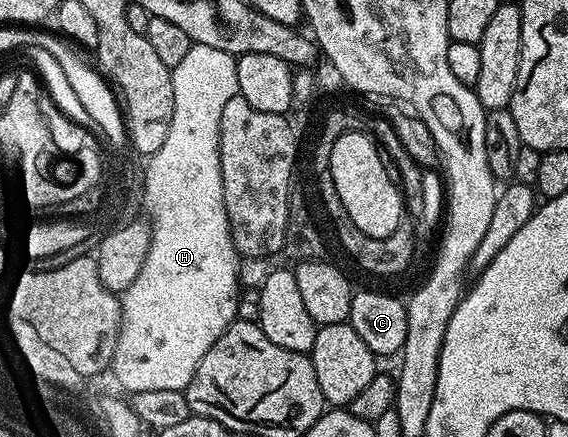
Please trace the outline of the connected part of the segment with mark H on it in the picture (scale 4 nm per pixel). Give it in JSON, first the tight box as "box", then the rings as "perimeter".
{"box":[113,44,241,394],"perimeter":[[[192,44],[189,54],[185,54],[185,59],[179,62],[175,68],[170,69],[171,81],[173,82],[173,118],[169,122],[169,134],[161,146],[161,150],[149,157],[146,161],[145,171],[147,172],[150,208],[154,211],[158,221],[158,232],[156,232],[154,248],[152,248],[150,260],[147,261],[147,268],[141,270],[127,291],[122,293],[121,303],[123,305],[123,330],[119,334],[119,345],[115,351],[113,361],[113,373],[119,379],[119,384],[123,388],[128,388],[128,393],[134,394],[145,390],[177,390],[178,392],[186,389],[187,383],[193,378],[201,358],[221,338],[221,334],[237,318],[235,312],[239,308],[239,263],[241,257],[235,248],[235,243],[231,237],[231,223],[227,217],[227,207],[225,206],[225,194],[223,193],[223,179],[221,178],[221,154],[219,153],[219,131],[221,130],[221,113],[225,111],[225,105],[229,98],[239,95],[239,83],[237,82],[236,57],[229,55],[225,50],[216,50],[214,46],[204,44]]]}

